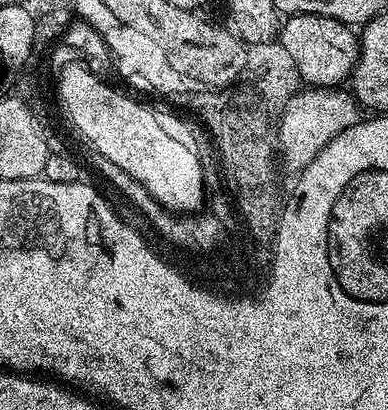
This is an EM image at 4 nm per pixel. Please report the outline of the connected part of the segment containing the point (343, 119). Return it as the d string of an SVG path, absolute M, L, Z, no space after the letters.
M304 88L296 100L288 102L290 108L284 122L284 146L297 170L309 165L332 138L359 123L360 108L357 101L351 93L342 91L338 88Z

